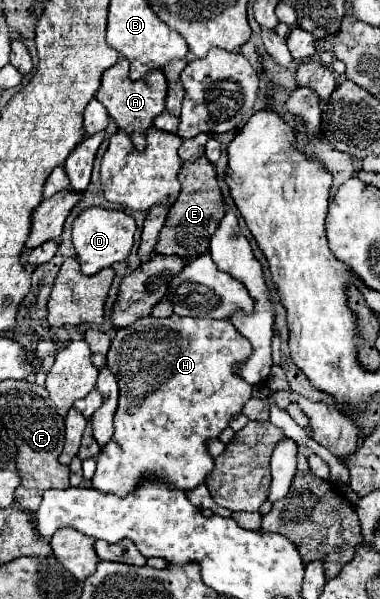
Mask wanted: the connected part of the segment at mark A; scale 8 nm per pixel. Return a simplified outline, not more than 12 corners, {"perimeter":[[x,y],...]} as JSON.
{"perimeter":[[128,59],[102,73],[96,99],[132,133],[164,111],[166,77],[130,81]]}

